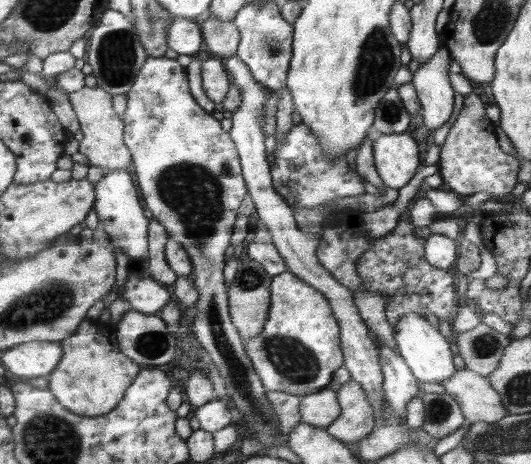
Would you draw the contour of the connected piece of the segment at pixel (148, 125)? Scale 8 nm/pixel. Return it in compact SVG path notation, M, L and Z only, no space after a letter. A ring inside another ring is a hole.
M149 57L144 62L139 74L135 77L133 87L126 93L127 108L121 116L124 123L124 143L131 153L137 175L137 187L145 198L145 207L153 213L153 218L166 228L169 238L184 246L189 255L193 271L191 278L198 291L196 314L192 331L201 349L207 351L219 375L225 383L225 391L234 407L239 409L247 429L255 431L253 439L265 447L281 447L287 444L287 434L279 434L279 418L273 404L265 397L266 389L252 364L251 358L243 348L243 338L233 325L228 305L228 289L223 279L225 251L233 233L233 223L237 220L237 209L248 193L244 181L243 167L240 165L240 154L236 145L229 139L230 133L223 131L219 121L197 104L189 93L185 69L176 59L167 57Z

